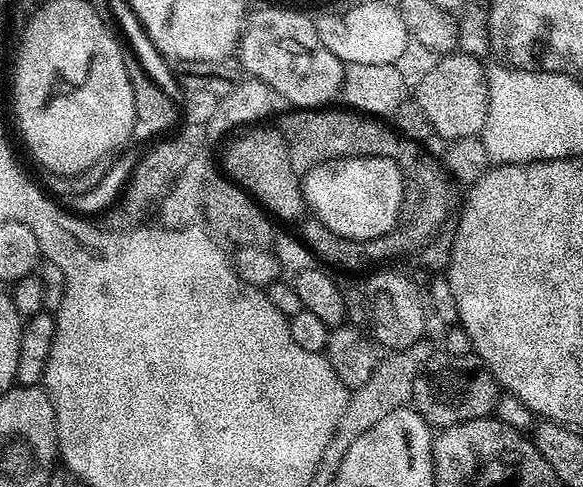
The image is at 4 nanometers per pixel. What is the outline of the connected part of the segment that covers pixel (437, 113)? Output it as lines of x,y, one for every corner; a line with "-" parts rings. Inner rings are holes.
463,53
445,54
417,87
414,98
426,117
430,117
433,132
444,141
479,136
484,130
488,112
488,76
486,67
477,56

